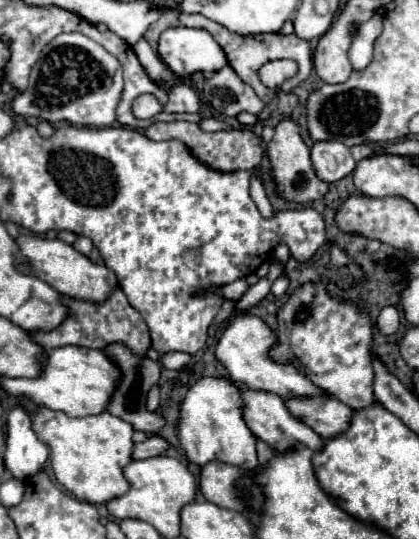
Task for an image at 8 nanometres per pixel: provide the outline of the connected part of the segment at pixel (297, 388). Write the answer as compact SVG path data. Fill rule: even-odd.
M239 313L227 321L223 335L215 345L215 359L225 365L231 381L243 383L251 389L267 389L279 397L287 397L287 393L319 393L319 389L315 389L315 385L311 385L295 365L277 363L269 357L267 349L271 347L271 341L275 341L275 335L261 317Z

